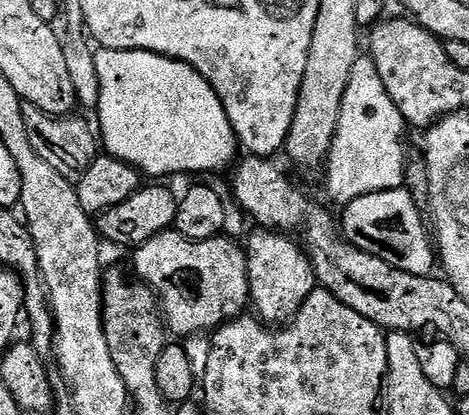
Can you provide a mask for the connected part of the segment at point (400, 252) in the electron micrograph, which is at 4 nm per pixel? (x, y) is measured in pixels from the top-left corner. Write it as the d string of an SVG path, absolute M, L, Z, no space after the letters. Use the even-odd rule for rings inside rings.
M408 189L379 191L358 197L343 208L342 234L348 242L358 249L386 261L386 265L394 265L394 269L402 269L415 275L433 274L432 266L438 263L438 255L434 250L430 231L424 228L424 219L412 200Z

